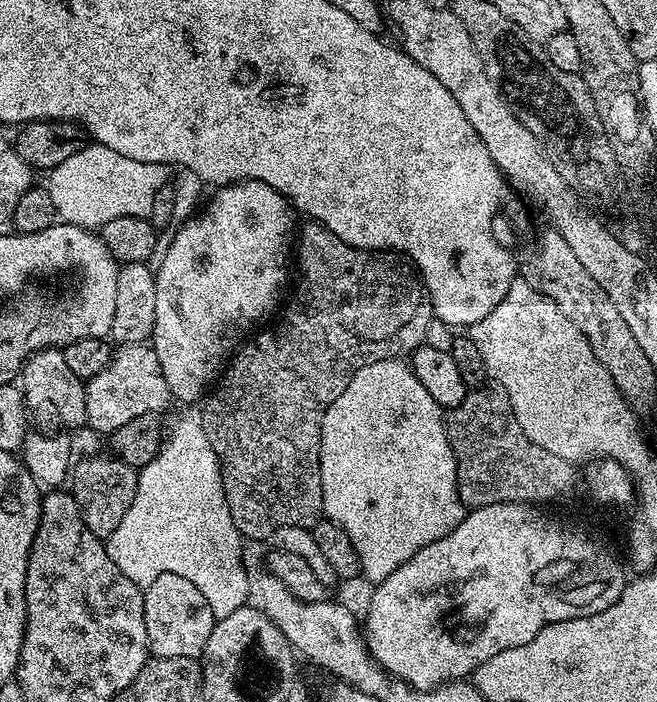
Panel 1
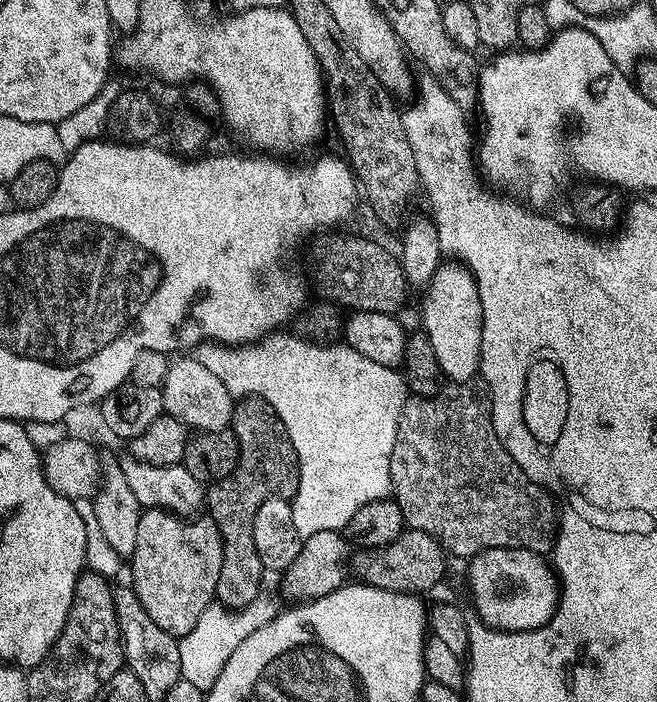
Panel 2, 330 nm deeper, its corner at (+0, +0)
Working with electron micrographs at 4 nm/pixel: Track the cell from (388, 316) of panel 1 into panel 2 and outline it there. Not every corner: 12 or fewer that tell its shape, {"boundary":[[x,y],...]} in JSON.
{"boundary":[[248,398],[230,431],[240,457],[206,492],[222,534],[216,600],[244,608],[260,592],[254,514],[296,495],[284,423]]}

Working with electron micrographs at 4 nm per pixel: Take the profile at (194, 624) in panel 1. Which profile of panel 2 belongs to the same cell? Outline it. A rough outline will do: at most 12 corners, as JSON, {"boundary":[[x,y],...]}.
{"boundary":[[143,509],[130,557],[138,602],[185,636],[216,600],[212,517]]}

